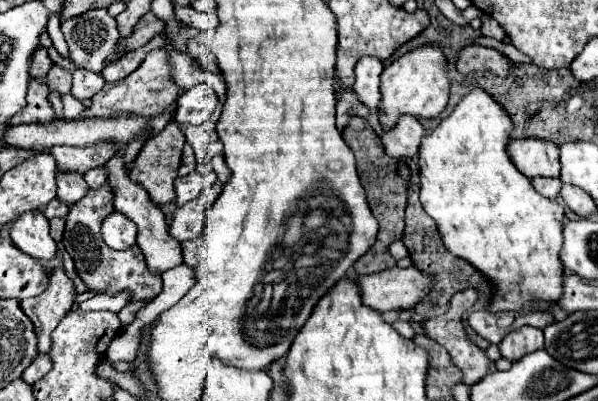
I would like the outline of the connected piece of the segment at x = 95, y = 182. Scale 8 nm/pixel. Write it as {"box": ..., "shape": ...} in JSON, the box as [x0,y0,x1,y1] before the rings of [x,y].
{"box":[84,167,106,189],"shape":[[[102,167],[98,169],[90,169],[90,173],[86,173],[84,181],[88,183],[90,189],[100,189],[106,183],[106,171]]]}

